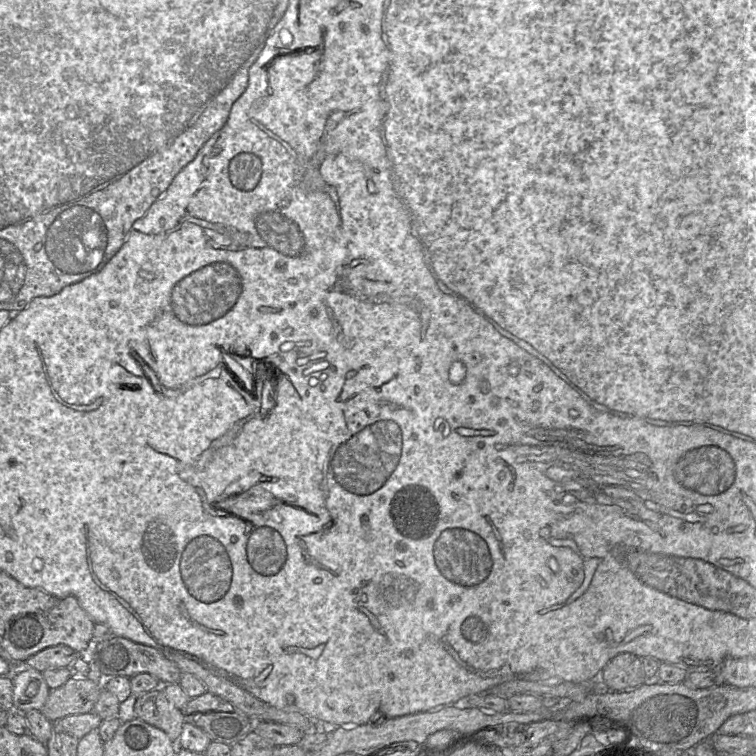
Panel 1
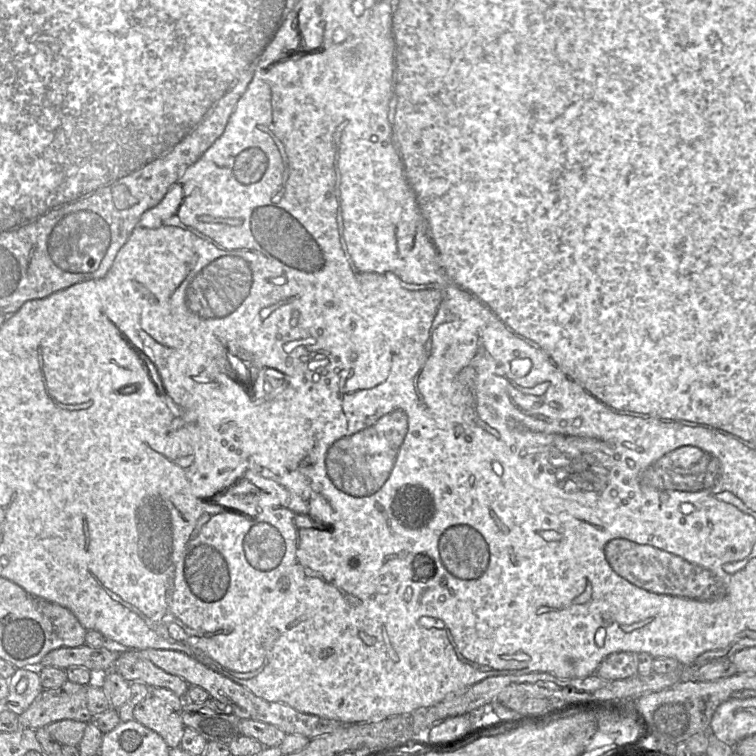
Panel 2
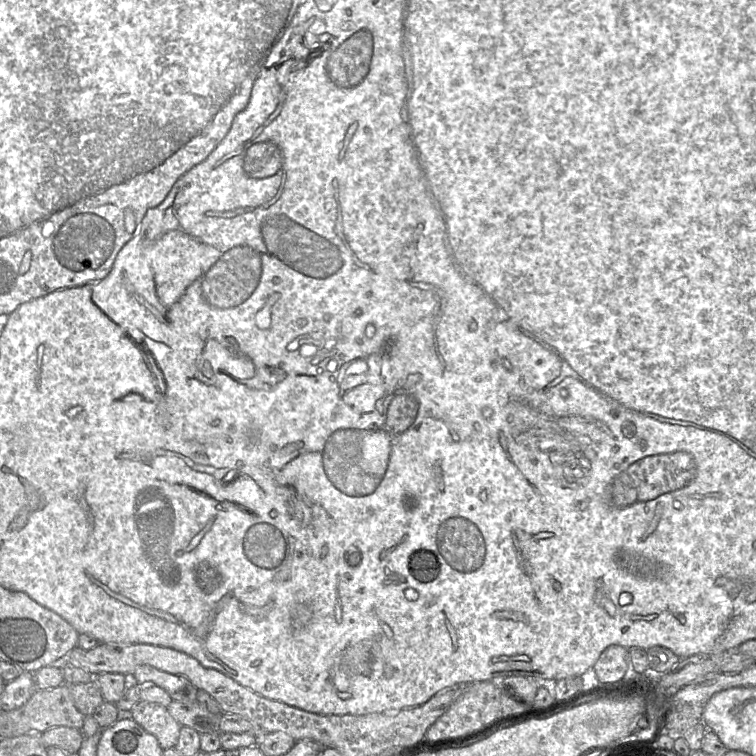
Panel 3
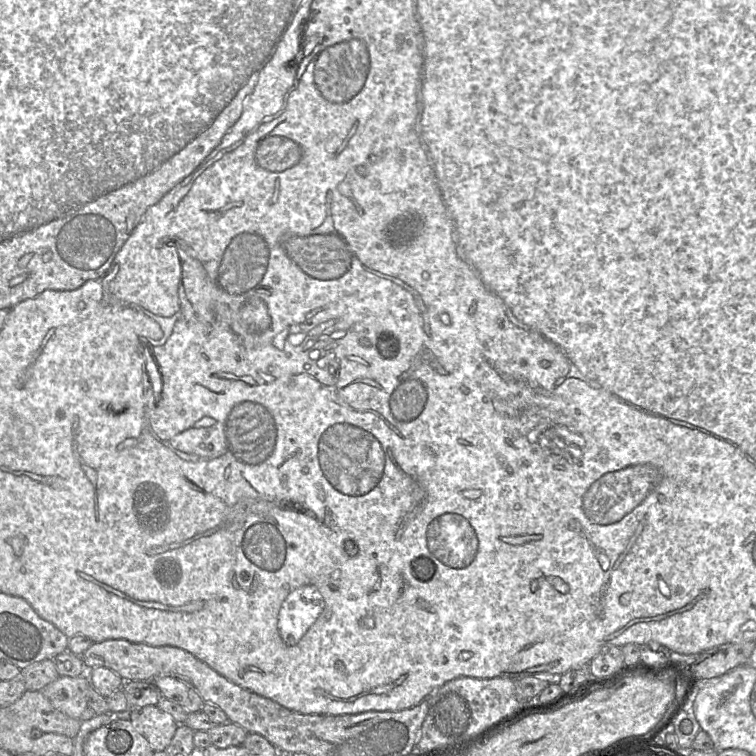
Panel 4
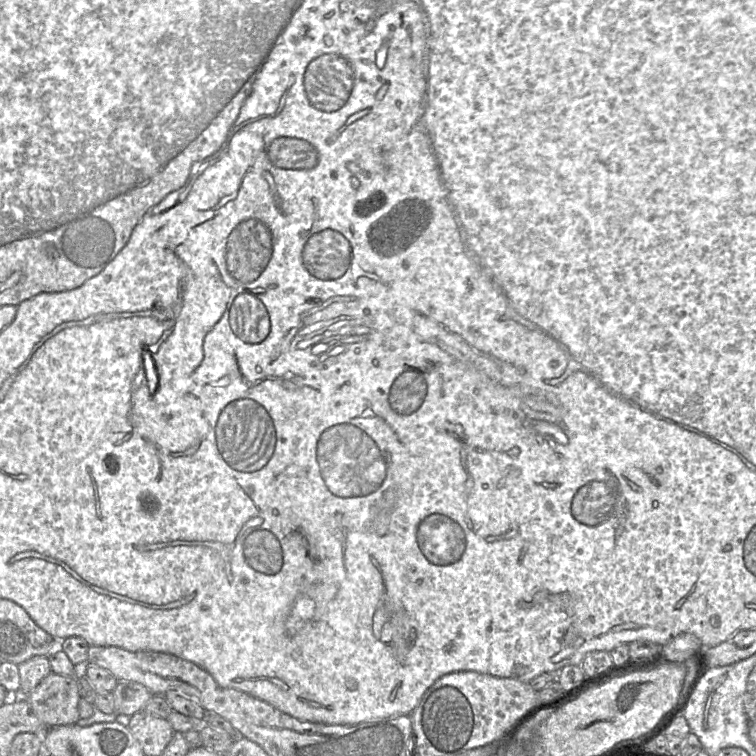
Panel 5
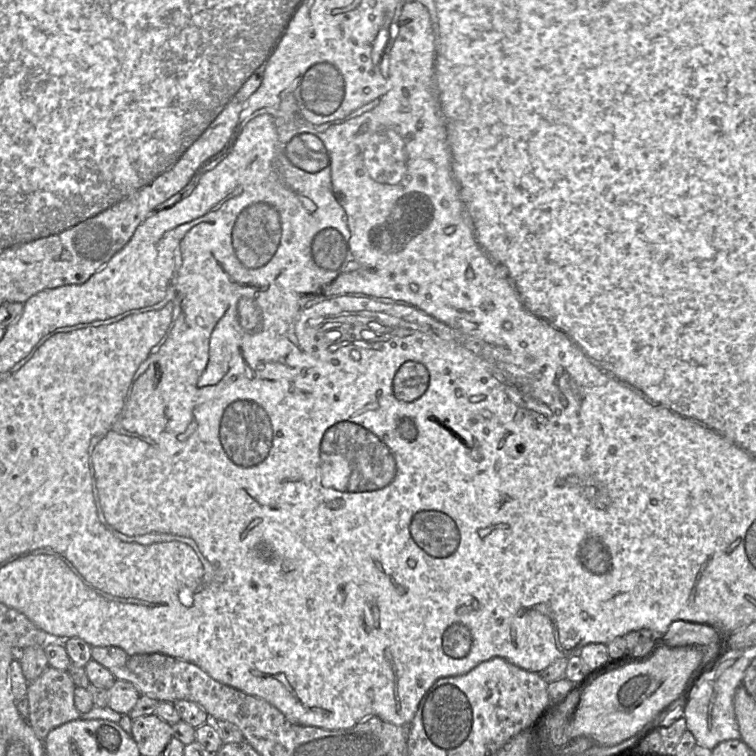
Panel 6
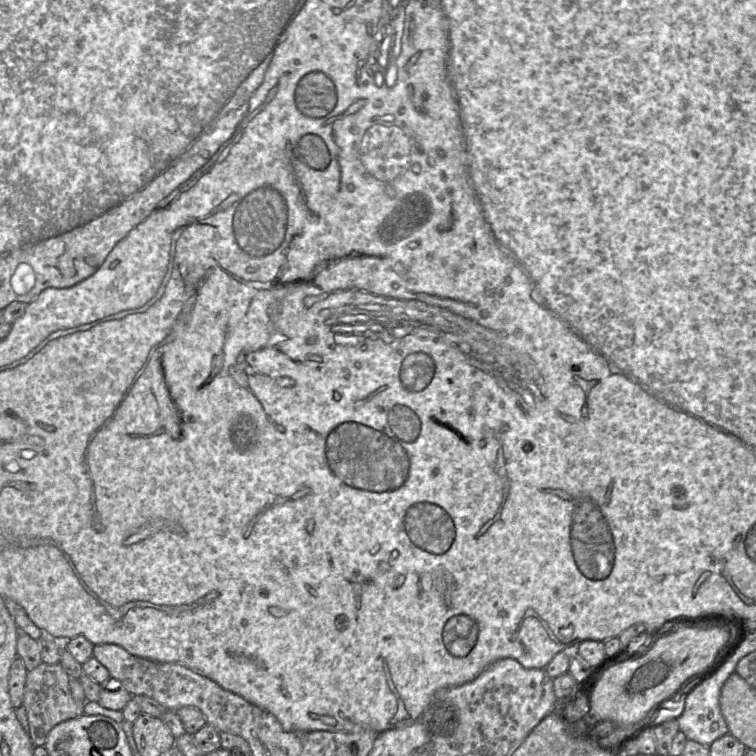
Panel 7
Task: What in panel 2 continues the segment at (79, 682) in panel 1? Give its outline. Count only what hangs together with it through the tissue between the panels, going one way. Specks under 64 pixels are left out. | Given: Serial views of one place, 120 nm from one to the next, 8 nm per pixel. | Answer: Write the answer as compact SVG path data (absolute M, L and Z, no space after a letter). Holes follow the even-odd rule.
M66 681L59 688L43 689L18 716L20 728L37 730L61 720L88 723L93 716L87 708L87 685Z

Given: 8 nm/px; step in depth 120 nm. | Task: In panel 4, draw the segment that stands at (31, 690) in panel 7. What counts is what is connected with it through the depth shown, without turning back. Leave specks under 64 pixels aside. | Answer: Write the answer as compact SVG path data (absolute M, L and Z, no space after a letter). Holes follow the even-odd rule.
M86 675L79 677L59 676L41 692L54 708L65 715L79 719L88 707L87 695L91 683Z

